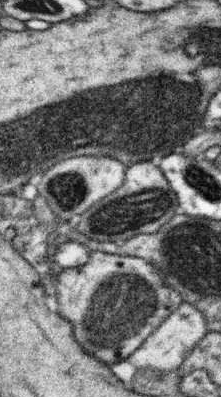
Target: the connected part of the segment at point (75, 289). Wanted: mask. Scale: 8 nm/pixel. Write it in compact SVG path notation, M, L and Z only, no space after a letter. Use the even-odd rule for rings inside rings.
M89 251L87 255L87 263L56 271L59 315L72 323L75 337L87 353L105 363L113 363L129 357L167 316L180 307L177 303L179 293L163 281L161 273L146 259L109 255L102 251Z

